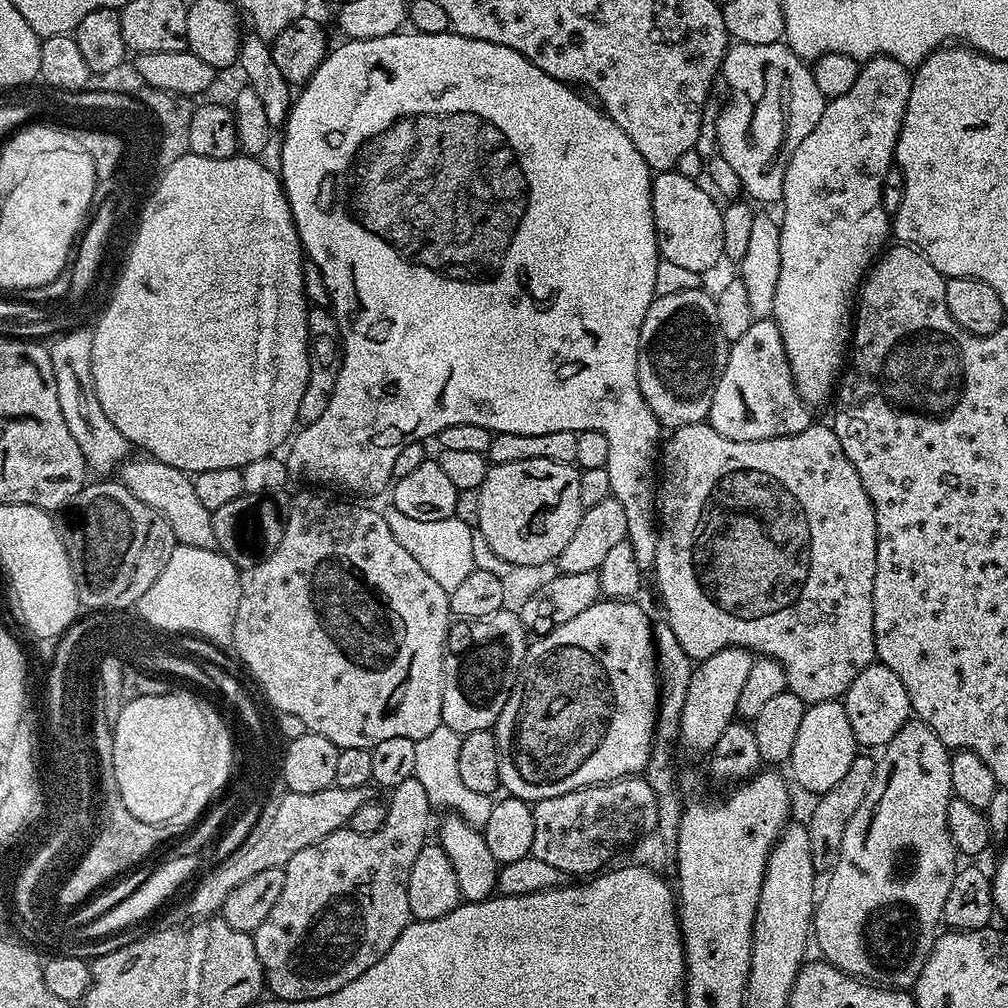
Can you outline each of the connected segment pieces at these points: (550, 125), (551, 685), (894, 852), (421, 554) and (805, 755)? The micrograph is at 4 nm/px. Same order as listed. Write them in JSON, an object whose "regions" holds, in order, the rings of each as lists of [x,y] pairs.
{"regions":[[[[401,30],[401,31],[398,31],[398,32],[396,32],[396,33],[395,33],[395,34],[394,34],[394,35],[392,35],[392,36],[383,36],[383,37],[382,37],[382,38],[370,38],[370,39],[369,39],[369,40],[350,40],[350,39],[345,39],[345,40],[344,40],[344,41],[343,41],[343,42],[340,42],[340,43],[344,43],[344,44],[340,44],[340,45],[338,45],[338,46],[337,46],[337,48],[336,48],[336,45],[335,45],[335,47],[333,47],[333,48],[332,48],[332,49],[331,49],[331,51],[329,51],[329,53],[328,53],[328,55],[327,55],[327,56],[325,56],[325,57],[324,57],[324,61],[322,61],[322,62],[321,62],[321,63],[320,63],[320,65],[319,65],[319,66],[318,66],[318,70],[317,70],[317,71],[316,71],[316,73],[315,73],[315,74],[314,74],[314,75],[313,75],[313,76],[311,76],[311,77],[310,77],[310,78],[309,78],[309,80],[308,80],[308,82],[307,82],[307,84],[305,84],[305,85],[303,85],[303,87],[301,87],[301,88],[300,88],[300,89],[299,89],[299,92],[298,92],[298,95],[297,95],[297,96],[296,96],[296,97],[295,97],[295,99],[293,99],[293,102],[292,102],[292,108],[291,108],[291,110],[290,110],[290,111],[289,111],[289,112],[288,112],[288,115],[287,115],[287,117],[286,117],[286,119],[285,119],[285,121],[284,121],[284,126],[283,126],[283,129],[282,129],[282,135],[284,135],[284,141],[282,141],[282,142],[281,142],[281,144],[280,144],[280,168],[279,168],[279,167],[278,167],[278,175],[279,175],[279,177],[280,177],[280,182],[281,182],[281,184],[283,184],[283,185],[284,185],[284,193],[285,193],[285,194],[286,194],[286,198],[287,198],[287,199],[288,199],[288,201],[289,201],[289,202],[290,202],[290,210],[291,210],[291,211],[292,211],[292,217],[293,217],[293,218],[294,218],[294,222],[295,222],[295,223],[296,223],[296,229],[297,229],[297,230],[298,230],[298,238],[299,238],[299,239],[300,239],[300,247],[301,247],[301,248],[303,248],[303,250],[304,250],[304,254],[305,254],[305,257],[307,257],[307,259],[310,259],[310,260],[313,260],[313,261],[314,261],[314,263],[316,263],[316,265],[317,265],[317,266],[318,266],[318,270],[319,270],[319,271],[320,271],[320,273],[321,273],[321,274],[322,274],[322,278],[323,278],[323,279],[324,279],[324,282],[325,282],[325,286],[326,286],[326,290],[327,290],[327,291],[328,291],[328,294],[329,294],[329,298],[330,298],[330,311],[331,311],[331,313],[332,313],[332,315],[333,315],[333,316],[335,316],[335,318],[336,318],[336,321],[337,321],[337,322],[338,322],[338,330],[339,330],[339,331],[340,331],[340,347],[341,347],[341,348],[343,348],[343,350],[344,350],[344,357],[343,357],[343,358],[342,358],[342,366],[341,366],[341,367],[340,367],[340,369],[339,369],[339,370],[338,370],[338,382],[334,382],[334,394],[330,394],[330,406],[326,406],[326,410],[325,410],[325,411],[324,411],[324,412],[323,412],[323,413],[322,413],[322,414],[321,414],[321,415],[320,415],[320,416],[319,416],[319,418],[318,418],[318,419],[316,419],[316,420],[315,420],[315,422],[310,422],[310,423],[309,423],[309,424],[305,424],[305,425],[303,425],[303,427],[301,427],[301,428],[300,428],[300,429],[299,429],[299,431],[297,431],[297,432],[296,432],[296,433],[295,433],[295,435],[293,435],[293,436],[292,436],[292,437],[291,437],[291,440],[290,440],[290,445],[291,445],[291,444],[292,444],[292,449],[290,449],[290,450],[289,450],[289,452],[288,452],[288,456],[287,456],[287,455],[286,455],[286,463],[287,463],[287,465],[288,465],[288,470],[289,470],[289,473],[291,473],[291,475],[292,475],[292,476],[293,476],[293,477],[296,477],[296,476],[301,476],[301,478],[302,478],[302,479],[304,479],[304,480],[309,480],[309,482],[310,482],[310,483],[312,483],[312,484],[321,484],[321,486],[322,486],[322,487],[324,487],[324,488],[337,488],[337,490],[338,490],[338,491],[340,491],[340,492],[353,492],[353,494],[354,494],[354,495],[356,495],[356,496],[353,496],[353,497],[356,497],[356,498],[368,498],[368,497],[364,497],[364,496],[376,496],[376,495],[378,495],[378,494],[379,494],[379,492],[380,492],[380,491],[382,491],[382,490],[383,490],[383,488],[384,488],[384,487],[385,487],[385,488],[384,488],[384,491],[385,491],[385,489],[387,489],[387,488],[388,488],[388,487],[389,487],[389,484],[390,484],[390,481],[391,481],[391,480],[392,480],[392,479],[393,479],[393,475],[392,475],[392,471],[393,471],[393,470],[394,470],[394,458],[398,458],[398,450],[402,450],[402,446],[410,446],[410,445],[411,445],[411,444],[418,444],[418,443],[421,443],[421,442],[424,442],[424,441],[427,441],[427,439],[426,439],[426,438],[427,438],[427,436],[428,436],[428,439],[429,439],[429,438],[434,438],[434,437],[436,437],[436,436],[437,436],[437,434],[439,434],[439,432],[441,432],[441,431],[442,431],[442,430],[446,430],[446,426],[458,426],[458,425],[459,425],[459,424],[469,424],[469,425],[470,425],[470,426],[482,426],[482,427],[483,427],[483,428],[485,428],[485,429],[486,429],[486,430],[490,430],[490,431],[491,431],[491,432],[492,432],[492,433],[493,433],[493,434],[495,434],[495,433],[497,433],[497,432],[505,432],[505,433],[506,433],[506,434],[558,434],[558,433],[559,433],[559,432],[574,432],[574,433],[577,433],[577,432],[585,432],[585,431],[586,431],[586,430],[598,430],[598,434],[606,434],[606,442],[610,442],[610,458],[609,458],[609,459],[608,459],[608,466],[607,466],[607,469],[608,469],[608,473],[609,473],[609,474],[610,474],[610,490],[611,490],[611,491],[612,491],[612,494],[611,494],[611,495],[612,495],[612,496],[613,496],[613,497],[614,497],[614,499],[616,499],[616,500],[617,500],[617,501],[618,501],[618,502],[622,502],[622,510],[623,510],[623,511],[624,511],[624,512],[625,512],[625,514],[626,514],[626,539],[627,539],[627,540],[628,540],[628,541],[629,541],[629,542],[630,542],[630,546],[634,546],[634,558],[635,558],[635,559],[636,559],[636,560],[637,560],[637,562],[638,562],[638,566],[639,566],[639,567],[640,567],[640,569],[641,569],[641,570],[652,570],[652,569],[655,569],[655,567],[656,567],[656,555],[657,555],[657,554],[658,554],[658,538],[659,538],[659,537],[660,537],[660,534],[659,534],[659,531],[658,531],[658,476],[657,476],[657,473],[656,473],[656,471],[657,471],[657,468],[658,468],[658,453],[659,453],[659,452],[660,452],[660,451],[661,451],[661,448],[662,448],[662,429],[661,429],[661,426],[660,426],[660,424],[659,424],[659,422],[657,422],[657,421],[656,421],[656,415],[654,415],[654,413],[652,413],[652,412],[651,412],[651,410],[649,410],[649,408],[648,408],[648,407],[647,407],[647,406],[646,406],[646,402],[645,402],[645,401],[644,401],[644,399],[643,399],[643,398],[642,398],[642,392],[641,392],[641,390],[640,390],[640,387],[639,387],[639,386],[638,386],[638,342],[639,342],[639,341],[640,341],[640,337],[639,337],[639,335],[637,335],[637,332],[638,332],[638,329],[639,329],[639,326],[640,326],[640,322],[641,322],[641,319],[642,319],[642,305],[643,305],[643,304],[644,304],[644,303],[645,303],[645,300],[644,300],[644,291],[645,291],[645,292],[646,292],[646,293],[647,293],[647,292],[648,292],[648,291],[649,291],[649,288],[650,288],[650,276],[649,276],[649,272],[650,272],[650,260],[649,260],[649,264],[648,264],[648,252],[647,252],[647,250],[646,250],[646,249],[644,249],[644,239],[646,239],[646,238],[647,238],[647,236],[648,236],[648,239],[649,239],[649,236],[650,236],[650,232],[649,232],[649,230],[651,230],[651,229],[652,229],[652,227],[653,227],[653,226],[654,226],[654,218],[653,218],[653,217],[652,217],[652,178],[653,178],[653,175],[654,175],[654,173],[653,173],[653,171],[652,171],[652,169],[651,169],[651,168],[649,168],[649,167],[648,167],[648,163],[647,163],[647,162],[645,162],[645,161],[644,161],[644,159],[643,159],[643,158],[642,158],[642,154],[638,154],[638,150],[634,150],[634,142],[630,142],[630,138],[629,138],[629,137],[628,137],[628,136],[627,136],[627,135],[626,135],[626,134],[625,134],[625,133],[624,133],[624,131],[623,131],[623,130],[622,130],[622,126],[618,126],[618,125],[617,125],[617,124],[616,124],[616,123],[615,123],[615,122],[614,122],[614,121],[612,121],[612,120],[611,120],[611,119],[610,119],[610,117],[608,117],[608,116],[607,116],[607,114],[606,114],[606,113],[605,113],[605,112],[604,112],[604,111],[603,111],[603,110],[601,110],[601,109],[600,109],[600,108],[599,108],[599,107],[597,107],[597,105],[596,105],[596,104],[595,104],[595,103],[593,103],[593,101],[592,101],[592,100],[591,100],[591,99],[589,99],[589,97],[588,97],[588,96],[587,96],[587,95],[584,95],[584,94],[581,94],[581,93],[580,93],[580,92],[579,92],[579,91],[577,91],[577,89],[576,89],[576,88],[575,88],[575,87],[572,87],[572,86],[569,86],[569,85],[567,85],[567,84],[565,84],[565,83],[564,83],[564,81],[562,81],[562,80],[555,80],[555,79],[554,79],[554,78],[550,78],[550,74],[546,74],[546,73],[545,73],[545,72],[543,72],[543,71],[542,71],[542,70],[538,70],[538,66],[534,66],[534,65],[533,65],[533,64],[531,64],[531,62],[530,62],[530,61],[528,61],[528,60],[527,60],[527,58],[525,58],[525,57],[524,57],[524,56],[523,56],[523,55],[522,55],[522,54],[518,54],[518,53],[517,53],[517,52],[515,52],[515,51],[514,51],[514,50],[510,50],[510,49],[509,49],[509,48],[507,48],[507,47],[506,47],[506,46],[498,46],[498,45],[497,45],[497,44],[495,44],[495,43],[494,43],[494,42],[486,42],[486,41],[485,41],[485,40],[475,40],[475,39],[474,39],[474,38],[466,38],[466,37],[465,37],[465,36],[458,36],[458,35],[456,35],[456,33],[455,33],[455,32],[453,32],[453,31],[451,31],[451,30],[447,30],[447,31],[445,31],[445,32],[442,32],[442,33],[422,33],[422,32],[418,32],[418,31],[415,31],[415,30]]],[[[611,598],[597,599],[596,603],[590,605],[586,610],[582,610],[582,614],[578,614],[575,618],[570,618],[570,622],[562,622],[562,626],[558,626],[553,632],[548,632],[546,635],[533,639],[528,645],[528,653],[524,655],[524,665],[520,667],[520,679],[517,680],[510,698],[506,702],[506,706],[502,706],[502,714],[498,714],[494,725],[494,735],[496,737],[496,745],[498,746],[498,774],[500,775],[500,788],[503,789],[509,797],[517,800],[527,800],[535,802],[538,800],[545,800],[546,798],[554,798],[561,796],[567,792],[573,792],[579,788],[589,788],[591,784],[609,784],[612,780],[622,780],[626,776],[635,776],[643,773],[648,766],[648,759],[652,753],[652,746],[654,737],[656,735],[656,710],[660,698],[660,685],[658,683],[658,657],[656,654],[656,641],[654,639],[654,624],[653,621],[648,621],[648,616],[639,608],[638,605],[632,604],[631,599],[613,600]]],[[[913,719],[904,724],[894,738],[884,745],[876,760],[876,773],[870,782],[870,790],[866,790],[866,798],[854,810],[854,818],[846,826],[846,838],[842,838],[842,854],[838,862],[830,869],[832,876],[828,880],[828,889],[823,889],[816,905],[816,915],[812,918],[814,929],[814,944],[820,947],[819,955],[827,963],[840,968],[844,972],[849,972],[867,983],[875,984],[881,988],[894,988],[897,990],[915,989],[916,979],[922,974],[922,970],[928,961],[928,955],[932,952],[932,947],[936,944],[936,938],[942,928],[944,918],[944,907],[946,906],[946,894],[950,894],[950,886],[954,886],[954,878],[958,871],[958,853],[954,842],[950,838],[948,829],[948,807],[953,799],[952,783],[950,782],[950,749],[943,744],[921,720]]],[[[391,504],[385,505],[381,516],[386,518],[386,524],[394,538],[413,555],[414,560],[423,570],[433,578],[444,592],[453,592],[459,583],[472,572],[476,566],[474,561],[474,542],[476,536],[471,525],[456,517],[442,519],[435,522],[421,522],[416,518],[409,518]]],[[[827,700],[805,707],[790,761],[793,781],[796,779],[806,791],[813,792],[813,794],[830,790],[830,786],[835,786],[846,774],[846,770],[850,770],[850,762],[854,762],[856,755],[858,755],[858,745],[854,738],[854,730],[850,730],[850,718],[846,718],[846,710],[840,700]]]]}

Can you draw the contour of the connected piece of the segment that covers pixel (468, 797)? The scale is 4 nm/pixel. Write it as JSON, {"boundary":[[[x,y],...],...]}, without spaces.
{"boundary":[[[441,724],[426,736],[416,741],[414,754],[415,778],[425,787],[426,796],[430,800],[433,809],[440,807],[448,808],[455,815],[463,818],[475,828],[483,829],[495,801],[490,794],[478,794],[477,791],[469,790],[462,783],[458,769],[458,751],[461,750],[461,735]]]}

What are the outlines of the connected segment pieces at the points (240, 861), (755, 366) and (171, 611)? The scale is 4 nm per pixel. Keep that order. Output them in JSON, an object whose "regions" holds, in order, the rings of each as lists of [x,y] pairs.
{"regions":[[[[335,786],[318,790],[314,794],[285,791],[283,795],[274,802],[265,803],[249,836],[229,856],[213,863],[213,868],[201,878],[188,904],[193,917],[215,917],[223,909],[226,897],[230,895],[230,890],[234,890],[234,886],[242,886],[242,882],[254,878],[254,874],[262,870],[283,868],[290,862],[290,858],[294,858],[294,854],[298,854],[298,850],[306,850],[306,846],[314,846],[314,842],[334,834],[339,828],[348,827],[354,812],[370,799],[368,788],[342,790]]],[[[753,319],[750,330],[746,330],[742,338],[731,341],[728,361],[722,370],[722,378],[716,383],[708,420],[718,434],[731,440],[789,436],[814,423],[813,413],[796,392],[782,334],[775,320]]],[[[177,544],[170,554],[170,562],[162,566],[162,574],[154,578],[154,586],[142,594],[143,617],[148,625],[163,625],[165,631],[168,628],[195,628],[209,634],[216,646],[227,645],[238,614],[240,574],[241,569],[216,548]]]]}

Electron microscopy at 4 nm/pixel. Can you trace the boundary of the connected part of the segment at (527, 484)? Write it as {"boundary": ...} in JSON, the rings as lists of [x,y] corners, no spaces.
{"boundary":[[[530,458],[522,462],[492,464],[478,489],[478,536],[500,560],[520,568],[551,565],[570,542],[584,513],[582,498],[578,498],[580,472],[571,464],[550,462],[546,458]]]}

